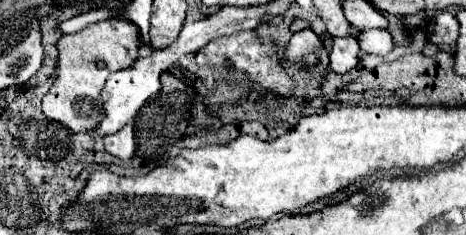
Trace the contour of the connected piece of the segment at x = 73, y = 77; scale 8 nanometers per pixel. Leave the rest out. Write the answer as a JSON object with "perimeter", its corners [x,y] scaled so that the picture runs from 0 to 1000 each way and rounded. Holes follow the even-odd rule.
{"perimeter":[[[232,81],[206,106],[193,106],[159,149],[133,149],[124,174],[124,328],[112,379],[90,421],[90,472],[103,506],[116,506],[159,566],[185,566],[210,540],[223,506],[219,455],[219,379],[227,328],[238,311],[279,285],[296,234],[296,115],[275,81]],[[219,260],[227,285],[215,294],[206,268]]]}

